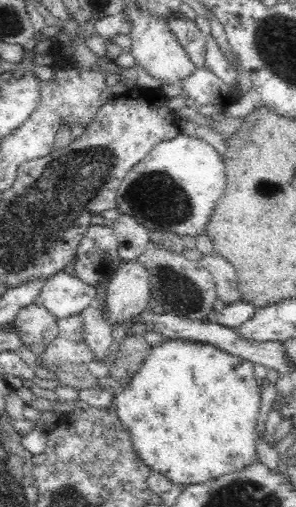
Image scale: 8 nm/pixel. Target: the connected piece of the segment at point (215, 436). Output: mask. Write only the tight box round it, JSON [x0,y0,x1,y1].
[113,340,261,487]

